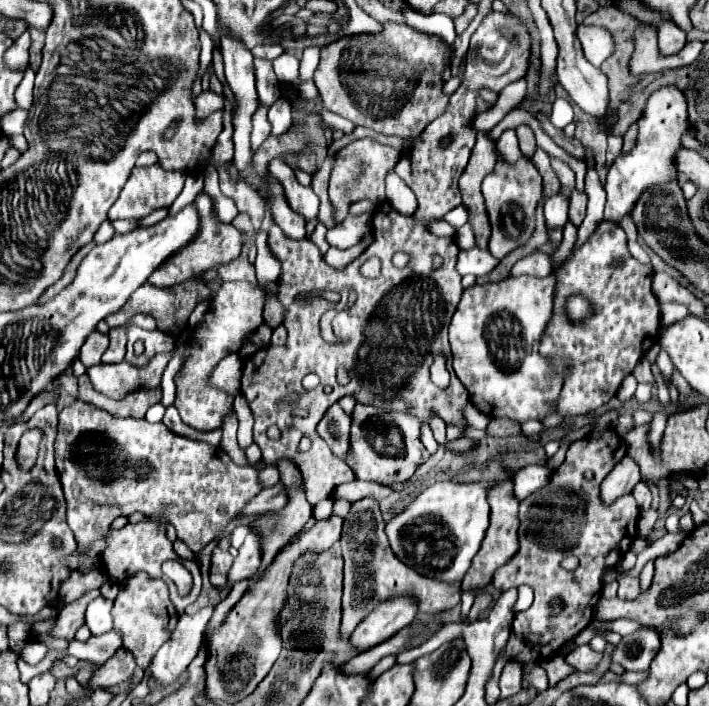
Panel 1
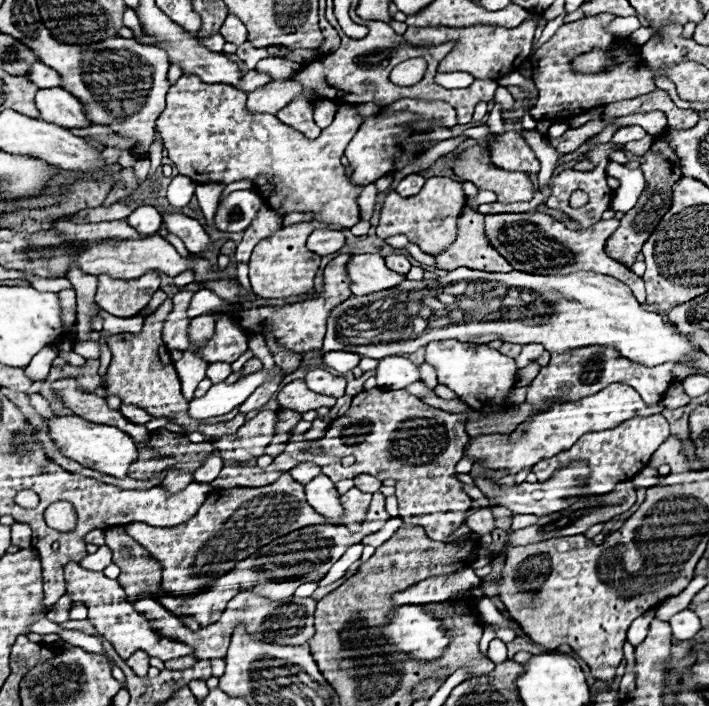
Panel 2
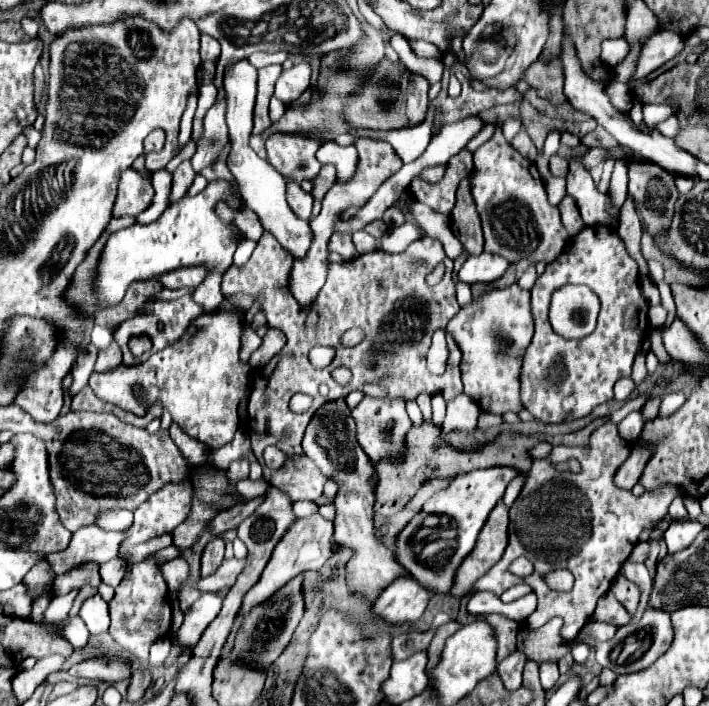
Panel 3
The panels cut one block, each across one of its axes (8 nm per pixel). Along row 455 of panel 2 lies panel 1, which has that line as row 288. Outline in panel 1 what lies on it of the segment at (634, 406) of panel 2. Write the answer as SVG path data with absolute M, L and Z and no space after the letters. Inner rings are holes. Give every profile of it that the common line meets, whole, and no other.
M556 266L546 278L518 276L518 278L506 278L502 282L486 282L482 286L474 284L464 290L458 310L452 316L450 346L454 358L454 372L460 378L460 382L466 386L470 402L490 418L504 416L522 424L528 420L542 420L544 416L554 414L558 408L556 406L558 396L562 392L564 376L570 372L570 368L564 364L564 370L560 372L554 366L552 358L540 354L540 340L544 328L548 326L548 320L552 320L552 306L556 292L554 284L558 268L560 266Z

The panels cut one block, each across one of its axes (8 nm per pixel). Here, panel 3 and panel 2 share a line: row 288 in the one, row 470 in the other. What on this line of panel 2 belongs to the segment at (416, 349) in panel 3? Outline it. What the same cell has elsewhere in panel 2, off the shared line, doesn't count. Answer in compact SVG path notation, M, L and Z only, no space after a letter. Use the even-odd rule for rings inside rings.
M364 390L354 396L350 410L344 416L336 418L328 426L326 436L320 440L330 454L336 454L340 458L330 458L328 453L313 455L300 450L289 452L289 449L285 448L266 468L247 465L224 466L218 478L210 485L214 489L260 488L276 482L284 472L292 470L302 462L314 462L322 466L322 472L332 482L356 478L358 474L370 474L378 480L394 478L400 518L406 524L422 526L428 538L440 542L448 538L452 530L466 520L466 512L472 502L462 490L462 482L456 478L454 470L464 454L464 446L470 440L470 436L464 430L466 420L466 414L448 414L444 410L432 408L424 404L420 398L406 394L404 390ZM350 454L356 456L356 464L344 468L340 460Z

